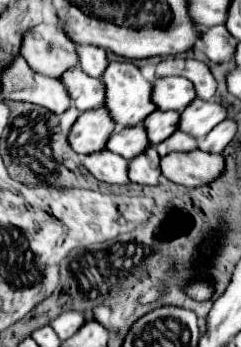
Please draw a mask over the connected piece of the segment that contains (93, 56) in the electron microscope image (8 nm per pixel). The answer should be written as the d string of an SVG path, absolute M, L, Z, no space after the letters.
M79 46L79 62L85 74L91 74L93 78L99 78L99 80L103 78L103 70L107 70L109 66L107 52L95 46Z

